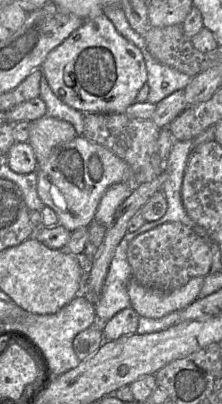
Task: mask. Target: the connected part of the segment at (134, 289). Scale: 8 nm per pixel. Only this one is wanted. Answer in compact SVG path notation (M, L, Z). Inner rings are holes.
M196 276L178 289L162 291L143 286L135 278L131 278L127 284L127 292L131 307L140 316L161 318L183 310L198 299L203 282L204 277Z

